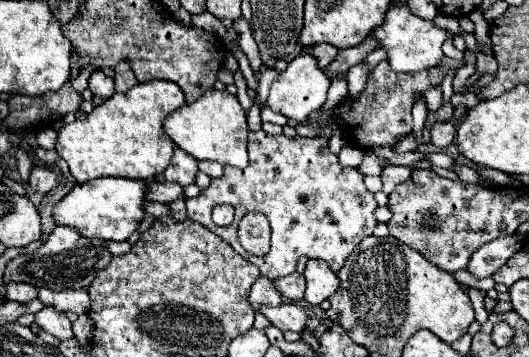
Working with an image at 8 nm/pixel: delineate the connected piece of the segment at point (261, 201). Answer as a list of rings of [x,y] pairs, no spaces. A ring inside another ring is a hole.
[[[250,131],[248,155],[248,167],[224,167],[224,175],[212,179],[210,187],[198,197],[186,199],[186,207],[188,219],[228,241],[234,251],[254,263],[264,277],[276,279],[294,273],[300,257],[322,259],[332,271],[338,271],[346,257],[360,245],[362,239],[370,237],[378,225],[374,217],[378,205],[374,195],[364,187],[364,175],[354,167],[342,167],[338,157],[328,149],[328,139],[288,139],[284,135],[272,137],[264,131]],[[222,203],[236,209],[234,221],[228,227],[218,227],[212,221],[212,209]],[[250,211],[262,213],[270,221],[272,249],[266,257],[250,255],[238,241],[238,223]]]

